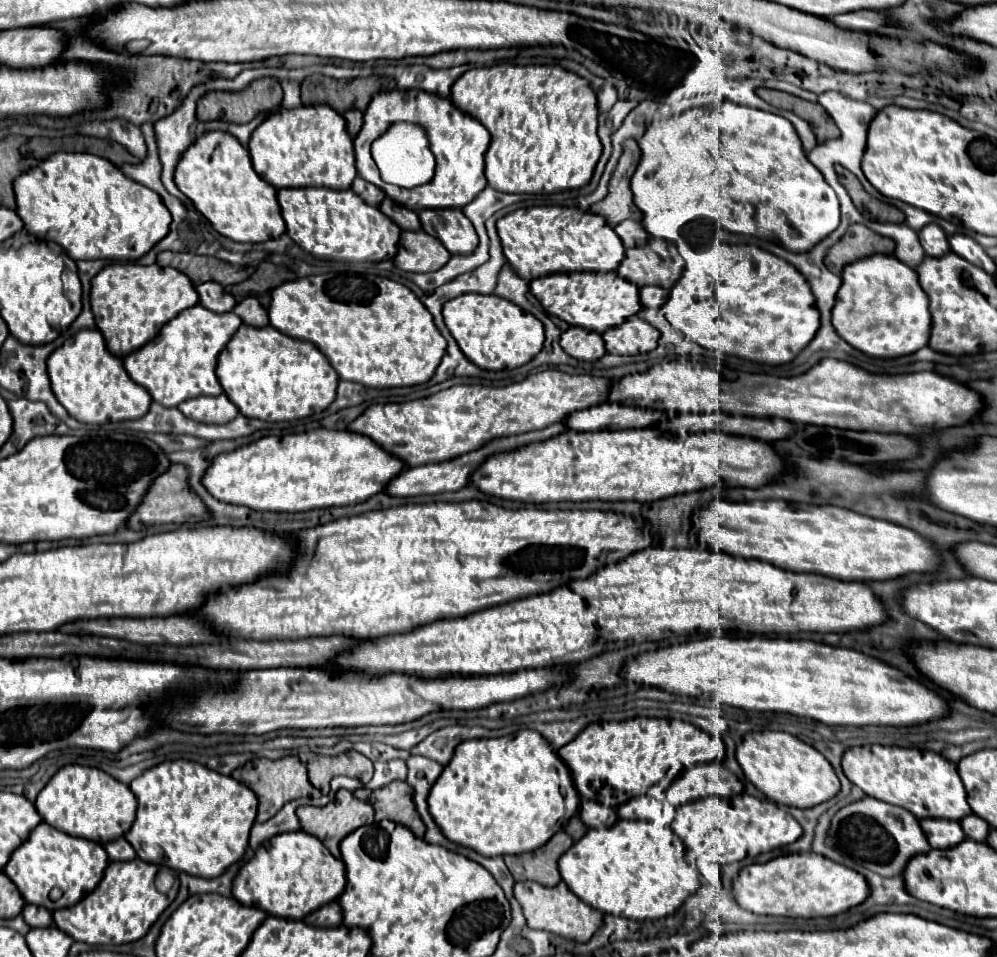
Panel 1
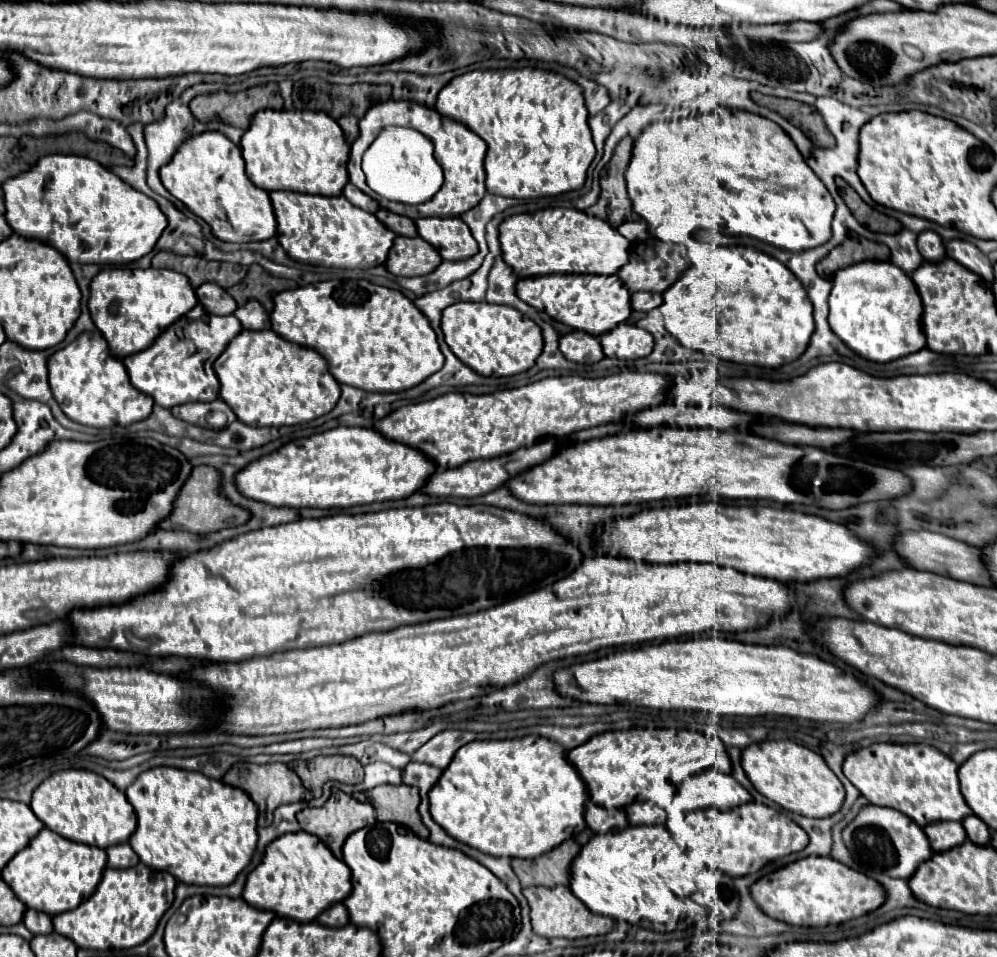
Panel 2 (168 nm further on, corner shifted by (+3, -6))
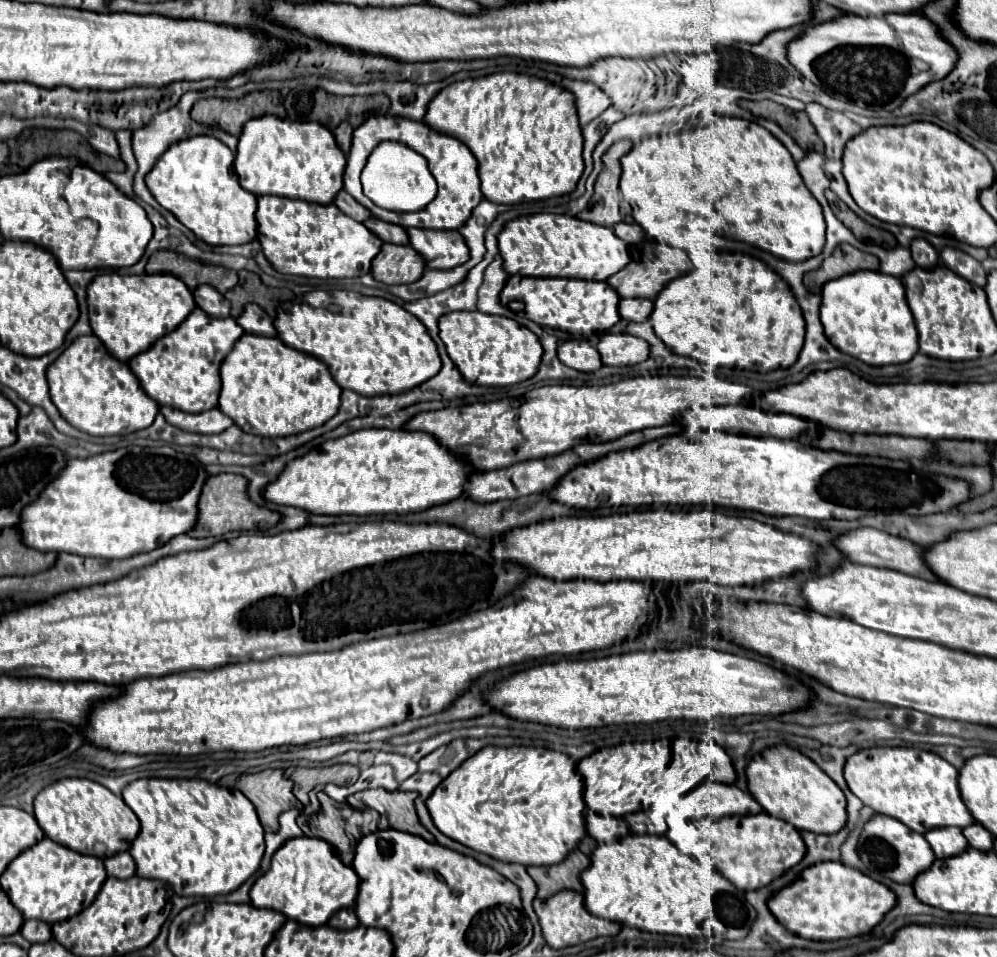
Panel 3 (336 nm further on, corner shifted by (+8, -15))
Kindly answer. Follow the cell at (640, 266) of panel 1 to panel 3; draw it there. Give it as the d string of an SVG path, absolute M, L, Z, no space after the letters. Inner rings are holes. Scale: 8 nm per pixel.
M645 240L639 246L633 246L631 254L633 254L631 262L607 280L609 286L613 286L621 298L655 300L657 294L665 288L665 284L669 284L671 280L675 280L677 276L683 276L685 272L689 272L689 268L693 268L685 250L679 250L679 248L673 248L673 246L667 246L667 244L661 246L659 242L653 242L653 240L651 242Z

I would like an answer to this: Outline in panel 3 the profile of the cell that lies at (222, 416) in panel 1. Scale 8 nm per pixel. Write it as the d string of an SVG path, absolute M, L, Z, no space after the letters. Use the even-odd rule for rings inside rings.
M163 406L161 414L165 416L165 420L169 424L173 424L181 430L187 430L187 432L197 432L197 434L219 434L233 424L233 420L229 416L225 416L219 408L199 412L199 414L185 414L177 408Z

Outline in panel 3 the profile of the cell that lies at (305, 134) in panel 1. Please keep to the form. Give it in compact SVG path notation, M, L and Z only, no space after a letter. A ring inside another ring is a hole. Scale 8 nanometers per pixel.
M261 116L253 118L243 126L239 136L239 146L235 154L235 174L239 184L255 196L275 194L285 198L299 198L317 204L331 204L337 192L343 188L343 170L345 170L345 154L337 148L333 134L317 124L317 122L289 122L277 116Z

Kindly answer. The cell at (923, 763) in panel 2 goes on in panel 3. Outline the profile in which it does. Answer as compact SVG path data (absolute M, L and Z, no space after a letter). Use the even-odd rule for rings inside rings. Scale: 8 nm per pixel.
M873 746L859 750L845 764L845 780L851 792L879 814L887 814L925 834L937 826L965 828L975 822L961 800L957 768L933 752L917 747Z

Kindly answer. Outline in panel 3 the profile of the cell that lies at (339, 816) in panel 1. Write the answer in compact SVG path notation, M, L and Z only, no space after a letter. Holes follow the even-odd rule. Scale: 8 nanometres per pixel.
M325 798L323 800L323 806L319 814L313 814L313 816L299 816L299 826L303 828L303 834L305 836L315 836L315 838L321 838L321 840L327 840L329 844L333 844L339 852L339 858L343 864L351 866L353 862L353 856L355 856L355 846L357 842L363 838L363 834L369 834L369 832L375 832L377 830L377 824L379 824L379 814L375 810L355 810L353 806L349 804L339 804L331 798Z

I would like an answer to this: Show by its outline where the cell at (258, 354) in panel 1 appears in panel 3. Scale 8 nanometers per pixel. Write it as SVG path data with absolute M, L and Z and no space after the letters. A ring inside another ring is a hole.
M243 334L221 364L221 382L223 382L219 396L221 412L225 412L241 430L257 436L277 438L317 428L325 424L329 418L333 418L341 404L341 388L335 384L327 364L323 364L315 356L289 348L279 338Z

